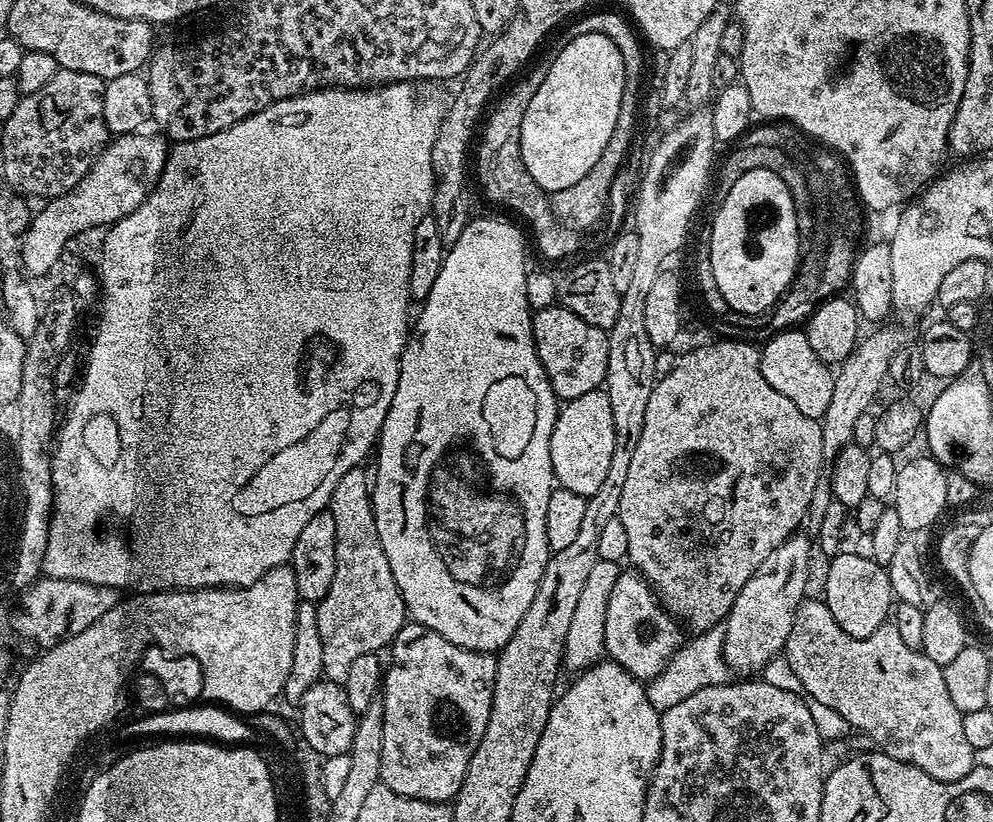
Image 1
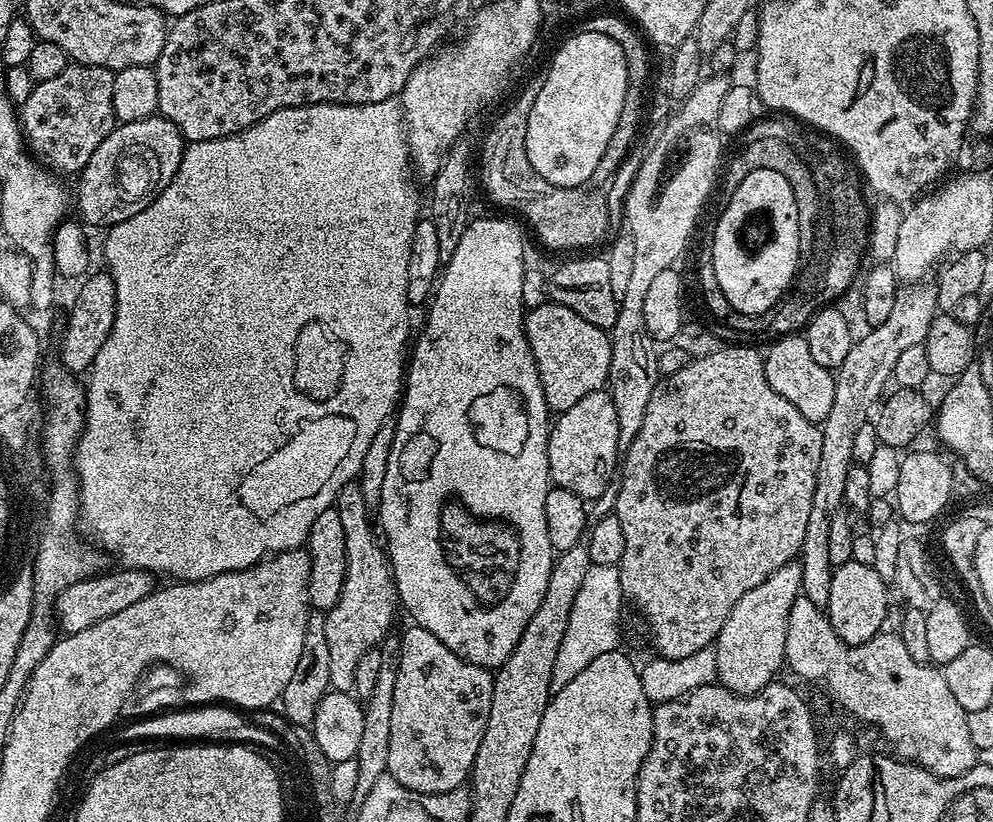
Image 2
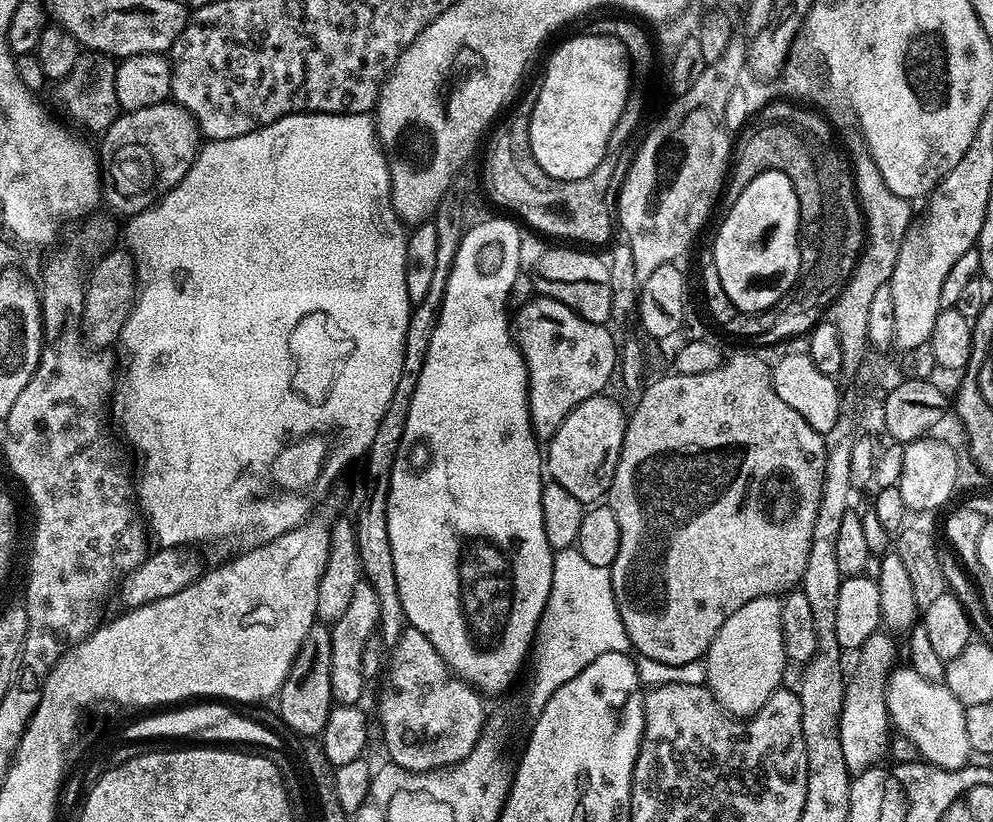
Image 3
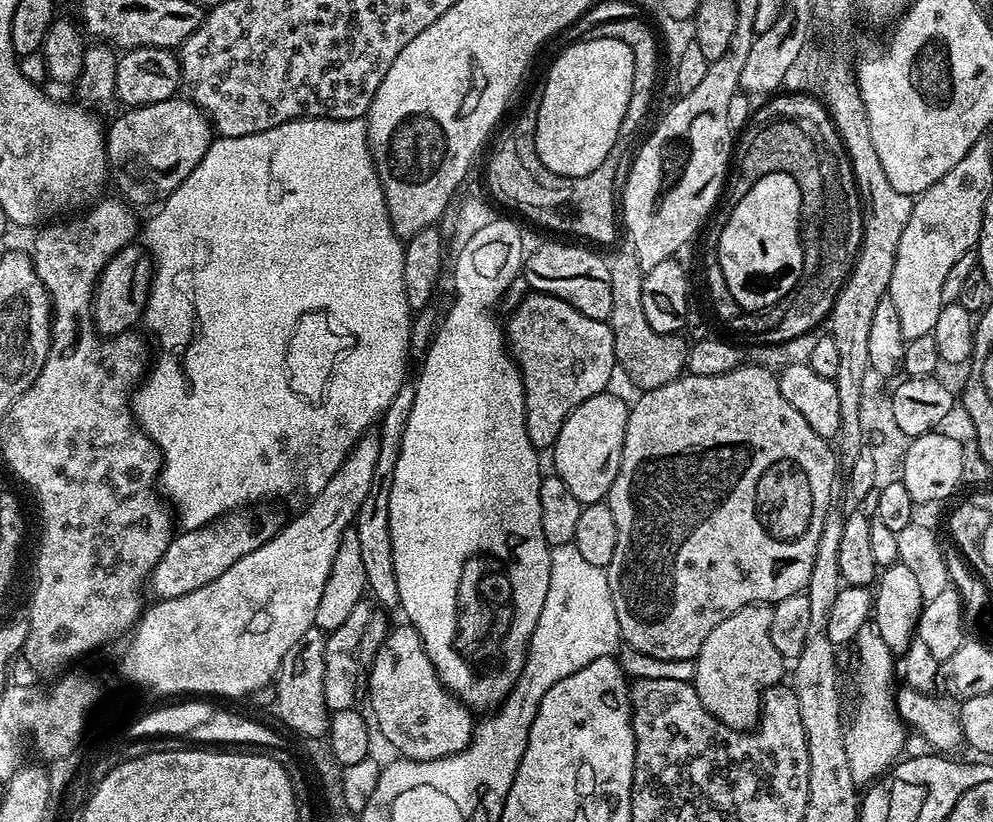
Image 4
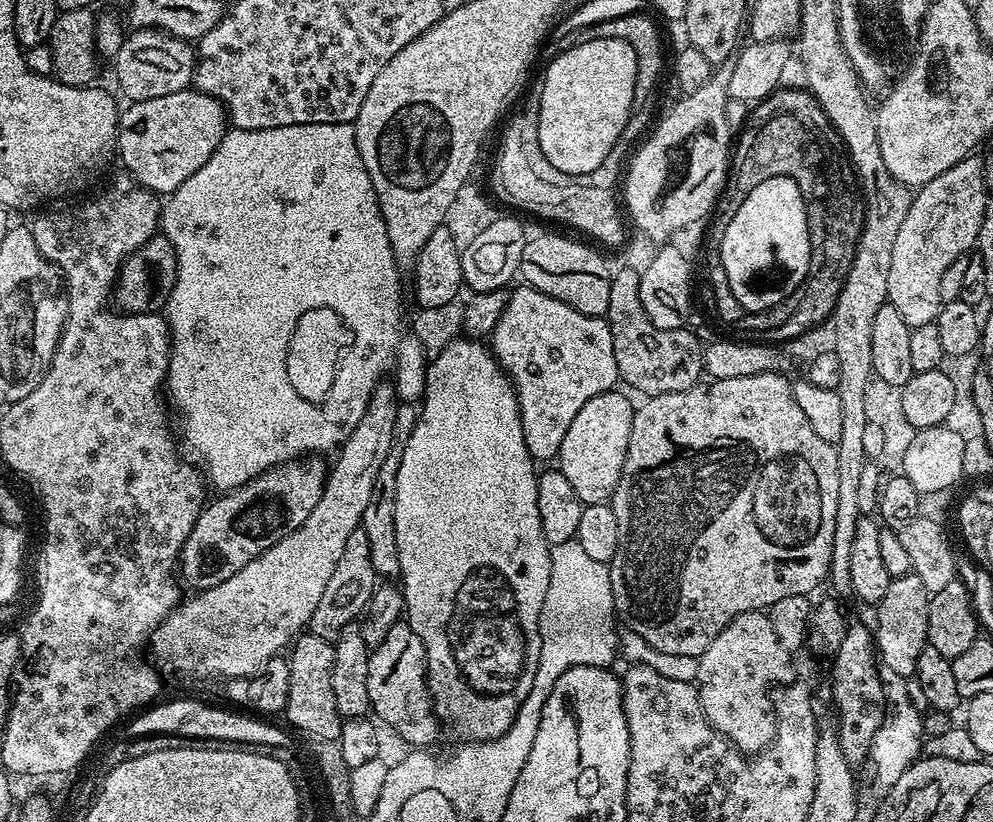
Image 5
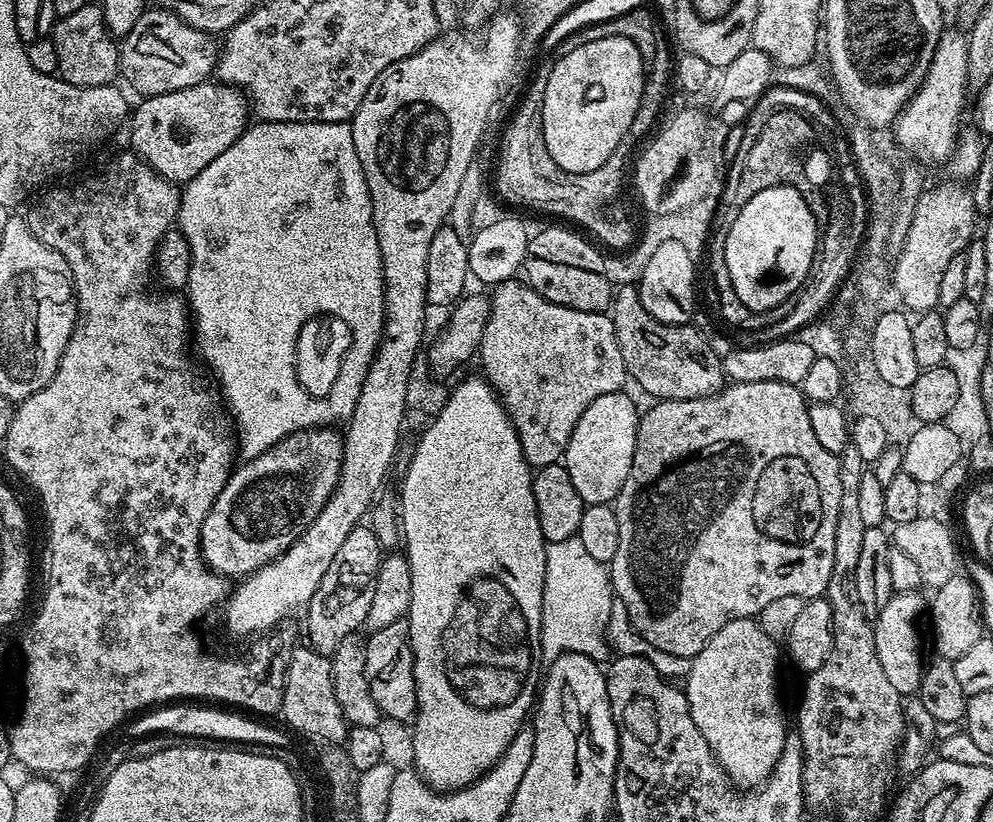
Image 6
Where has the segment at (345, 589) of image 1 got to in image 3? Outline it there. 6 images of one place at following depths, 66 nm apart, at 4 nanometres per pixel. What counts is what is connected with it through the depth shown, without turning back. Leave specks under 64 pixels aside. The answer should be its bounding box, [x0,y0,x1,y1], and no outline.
[330,582,379,704]

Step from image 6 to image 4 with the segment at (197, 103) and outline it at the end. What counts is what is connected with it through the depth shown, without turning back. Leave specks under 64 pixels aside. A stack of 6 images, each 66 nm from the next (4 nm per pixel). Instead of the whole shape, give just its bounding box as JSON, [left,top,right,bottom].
[106,98,214,205]

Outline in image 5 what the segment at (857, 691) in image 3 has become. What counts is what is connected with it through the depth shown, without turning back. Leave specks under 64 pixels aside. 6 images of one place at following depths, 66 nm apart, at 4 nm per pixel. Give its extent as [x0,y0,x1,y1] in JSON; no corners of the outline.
[868,665,926,792]

